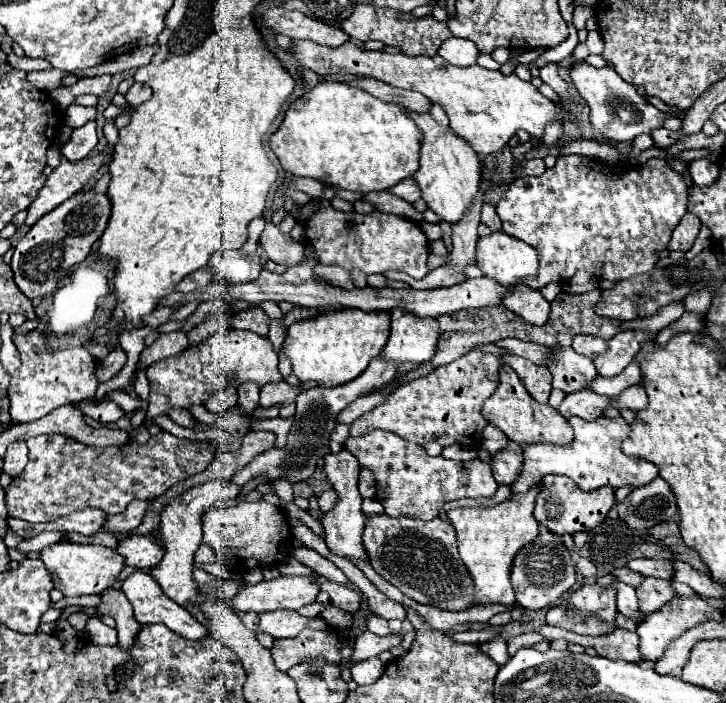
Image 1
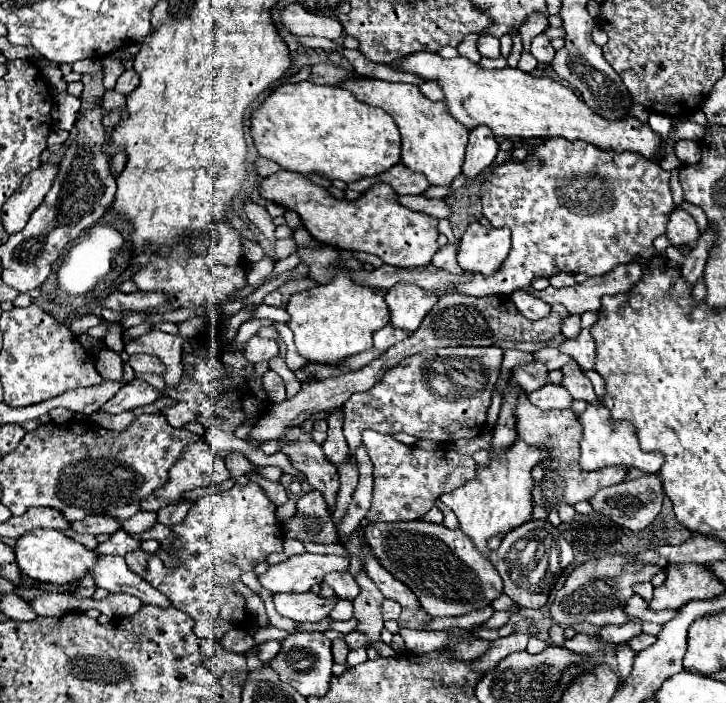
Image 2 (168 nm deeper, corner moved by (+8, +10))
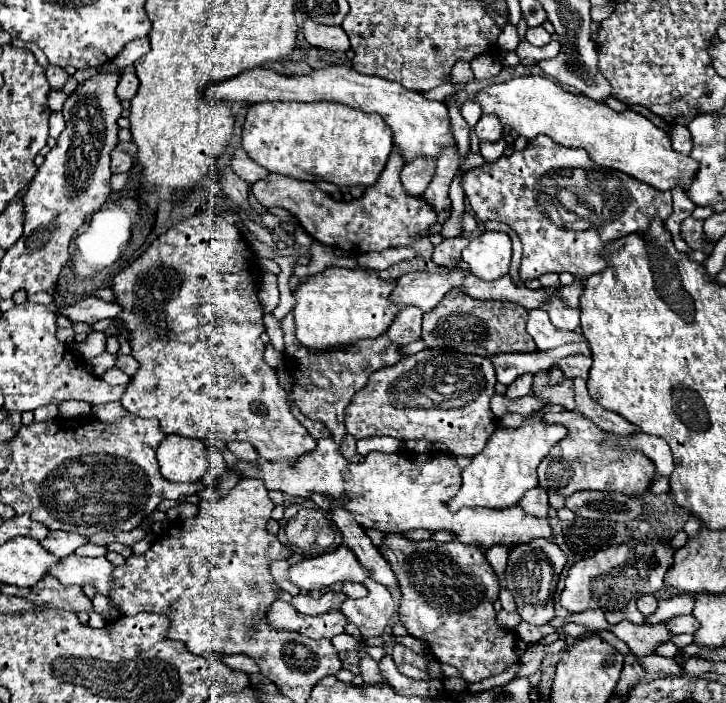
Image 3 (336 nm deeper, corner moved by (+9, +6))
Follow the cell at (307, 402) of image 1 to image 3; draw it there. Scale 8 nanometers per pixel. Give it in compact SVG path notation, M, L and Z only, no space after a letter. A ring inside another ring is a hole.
M401 309L397 313L397 317L393 319L393 323L389 325L389 329L385 331L385 335L389 337L391 343L397 345L407 345L413 341L421 339L421 317L423 313L419 309Z

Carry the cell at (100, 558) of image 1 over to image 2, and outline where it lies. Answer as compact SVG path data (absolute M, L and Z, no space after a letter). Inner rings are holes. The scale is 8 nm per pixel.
M34 529L26 535L22 535L14 545L14 555L16 555L16 563L18 563L18 569L22 575L32 577L36 581L60 583L60 585L74 581L74 579L82 579L86 575L86 571L98 559L96 551L88 551L84 545L76 543L74 539L70 539L64 533L54 531L54 529Z

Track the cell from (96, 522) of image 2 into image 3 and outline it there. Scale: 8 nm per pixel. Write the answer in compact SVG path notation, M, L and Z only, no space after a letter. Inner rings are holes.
M51 531L49 537L45 537L45 541L41 541L41 545L45 545L45 549L49 549L53 555L57 557L67 557L71 555L77 547L85 545L89 539L85 535L79 533L69 533L69 531Z

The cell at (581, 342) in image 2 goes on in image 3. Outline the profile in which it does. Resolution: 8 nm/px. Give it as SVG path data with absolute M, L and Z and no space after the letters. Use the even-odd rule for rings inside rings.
M587 341L581 343L569 343L559 345L549 351L533 351L533 353L497 353L491 357L495 369L497 369L497 381L503 385L511 385L517 377L525 373L537 373L541 369L551 369L553 363L557 363L563 357L569 355L585 355L589 357L589 345Z

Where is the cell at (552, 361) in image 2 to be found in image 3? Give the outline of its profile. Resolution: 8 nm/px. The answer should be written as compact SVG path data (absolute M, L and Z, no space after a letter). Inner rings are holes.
M571 355L567 359L561 359L557 363L557 367L569 377L583 377L587 379L587 373L589 373L589 367L591 367L591 357L581 357L581 355Z

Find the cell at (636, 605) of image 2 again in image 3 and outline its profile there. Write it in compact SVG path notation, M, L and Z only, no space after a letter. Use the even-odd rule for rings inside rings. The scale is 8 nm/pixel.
M677 615L667 619L665 627L671 633L693 633L697 629L697 619L693 615Z

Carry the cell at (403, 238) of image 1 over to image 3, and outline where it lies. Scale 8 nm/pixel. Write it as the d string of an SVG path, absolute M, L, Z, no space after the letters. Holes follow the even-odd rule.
M397 147L393 149L383 173L379 175L377 183L367 187L361 199L353 201L335 201L331 195L317 189L311 181L299 181L289 179L285 175L273 175L269 173L265 179L257 181L253 185L253 195L263 207L283 207L293 217L297 217L299 225L319 243L343 249L347 253L371 253L371 251L385 251L389 247L411 247L417 251L417 259L431 259L433 255L433 243L429 235L423 235L431 229L431 225L437 223L437 213L425 205L425 201L419 201L417 197L411 197L405 193L399 173L403 169L405 161L401 161L401 153L397 153Z

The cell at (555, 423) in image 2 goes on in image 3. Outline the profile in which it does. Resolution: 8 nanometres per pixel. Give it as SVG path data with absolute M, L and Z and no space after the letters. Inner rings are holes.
M575 411L563 413L545 413L543 423L563 425L567 429L567 437L561 439L549 455L539 463L539 487L547 493L559 493L569 497L573 493L595 489L595 491L617 491L629 495L641 495L647 491L649 481L655 477L653 463L641 453L629 453L629 457L621 457L621 453L597 453L597 441L601 441L601 429L593 425L587 417Z

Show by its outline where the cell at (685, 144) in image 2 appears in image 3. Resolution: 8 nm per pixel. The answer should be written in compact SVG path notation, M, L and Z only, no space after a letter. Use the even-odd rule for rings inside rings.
M675 125L671 129L671 141L673 141L673 149L677 153L683 153L683 155L689 155L691 153L691 137L689 137L689 129L683 127L683 125Z

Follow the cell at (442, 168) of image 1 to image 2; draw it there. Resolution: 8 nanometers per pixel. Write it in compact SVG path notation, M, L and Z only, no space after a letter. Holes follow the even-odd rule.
M360 75L338 83L338 87L356 95L358 101L370 107L380 107L392 115L402 135L402 163L408 169L426 175L430 185L450 185L454 177L460 175L468 145L468 129L450 117L444 101L430 101L416 85L388 83Z

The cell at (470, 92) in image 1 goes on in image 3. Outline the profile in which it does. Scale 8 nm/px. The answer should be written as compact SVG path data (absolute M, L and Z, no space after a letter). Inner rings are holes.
M529 75L487 85L471 101L481 105L483 115L497 115L505 131L517 131L517 135L529 141L537 135L547 135L563 147L581 147L597 165L619 169L661 191L673 189L675 185L687 189L697 171L697 161L673 151L671 137L643 115L635 111L617 113L605 103L565 91L547 77Z

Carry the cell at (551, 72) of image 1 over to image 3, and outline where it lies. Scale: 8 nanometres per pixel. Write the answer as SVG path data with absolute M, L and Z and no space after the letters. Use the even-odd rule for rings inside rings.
M535 27L535 29L527 29L527 37L525 37L531 45L535 45L535 47L545 47L549 41L551 41L551 37L549 37L549 33L543 29L543 27Z

